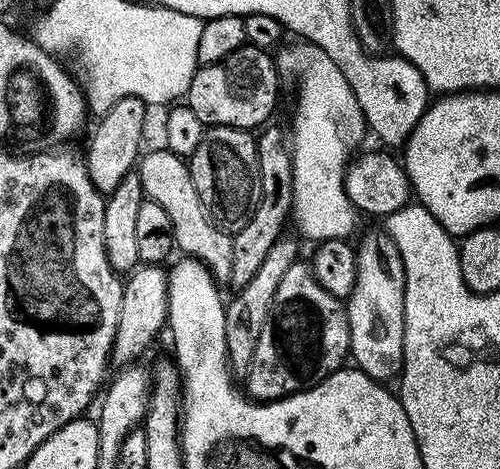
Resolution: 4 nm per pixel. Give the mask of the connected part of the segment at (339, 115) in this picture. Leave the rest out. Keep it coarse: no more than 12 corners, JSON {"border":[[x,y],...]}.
{"border":[[303,41],[274,55],[297,75],[292,210],[311,241],[348,239],[358,212],[332,151],[359,120],[342,69]]}

